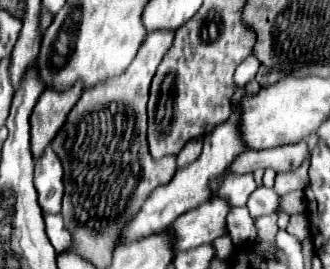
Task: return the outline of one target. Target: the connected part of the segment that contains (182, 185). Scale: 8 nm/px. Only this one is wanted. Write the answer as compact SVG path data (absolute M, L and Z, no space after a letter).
M248 56L242 64L238 64L238 68L234 72L236 88L234 88L234 94L232 94L230 118L222 126L216 126L204 138L204 150L192 164L178 170L174 174L174 178L168 182L168 186L158 186L158 190L154 190L150 194L150 198L144 202L142 210L124 228L120 244L150 236L154 230L164 230L170 222L174 222L174 218L178 218L180 214L184 214L184 212L192 210L194 206L198 206L198 202L210 202L210 198L214 198L214 194L210 194L210 178L216 178L218 174L222 174L230 166L230 162L234 162L234 158L238 154L242 154L242 150L246 148L246 146L242 146L242 136L238 134L238 102L242 102L242 98L246 96L246 84L256 78L258 68L260 68L260 62L254 56Z

